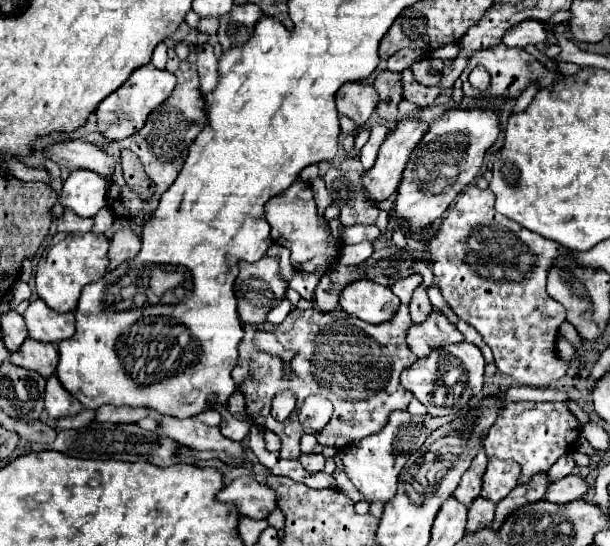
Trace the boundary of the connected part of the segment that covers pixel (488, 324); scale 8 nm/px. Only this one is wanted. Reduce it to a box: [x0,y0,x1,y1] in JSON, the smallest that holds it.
[429,186,567,388]

